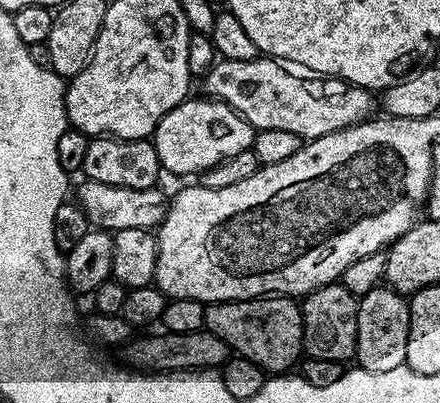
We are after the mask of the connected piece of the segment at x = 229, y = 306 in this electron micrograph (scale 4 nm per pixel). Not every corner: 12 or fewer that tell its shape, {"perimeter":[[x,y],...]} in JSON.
{"perimeter":[[263,296],[205,305],[205,331],[267,374],[303,355],[302,310]]}

